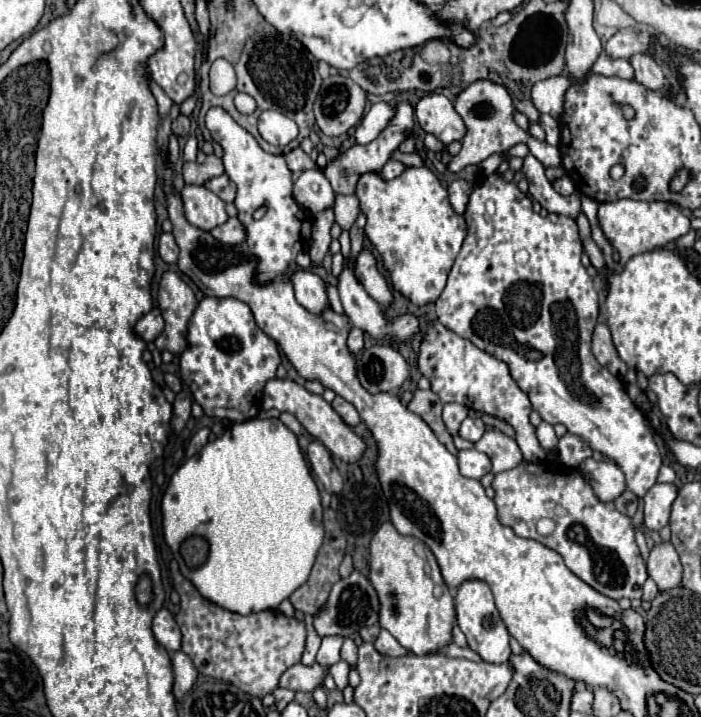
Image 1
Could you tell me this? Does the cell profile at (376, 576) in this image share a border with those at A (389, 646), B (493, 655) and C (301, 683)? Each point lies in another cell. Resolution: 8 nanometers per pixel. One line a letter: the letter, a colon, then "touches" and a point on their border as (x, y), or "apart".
A: touches (396, 640)
B: touches (454, 608)
C: apart

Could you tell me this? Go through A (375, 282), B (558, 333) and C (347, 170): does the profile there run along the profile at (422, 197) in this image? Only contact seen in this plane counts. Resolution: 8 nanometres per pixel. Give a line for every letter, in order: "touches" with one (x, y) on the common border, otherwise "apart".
A: touches (390, 284)
B: touches (454, 258)
C: touches (360, 174)

